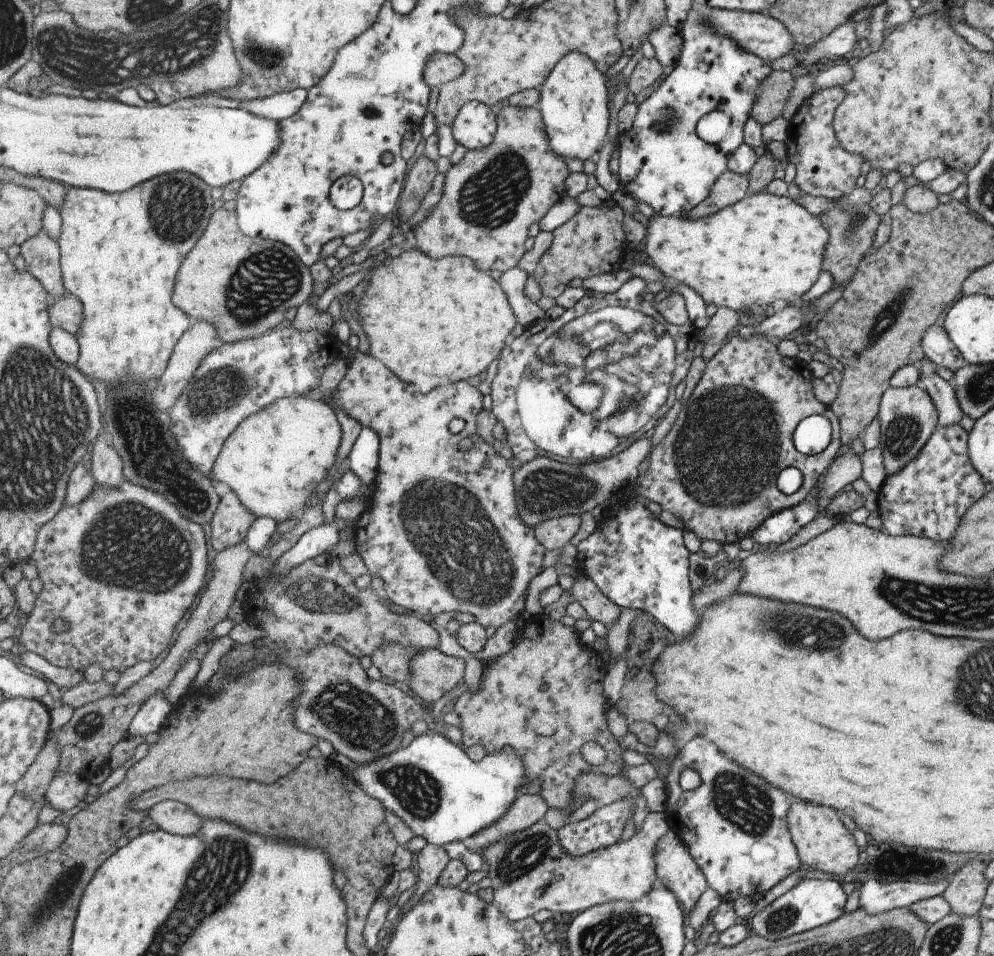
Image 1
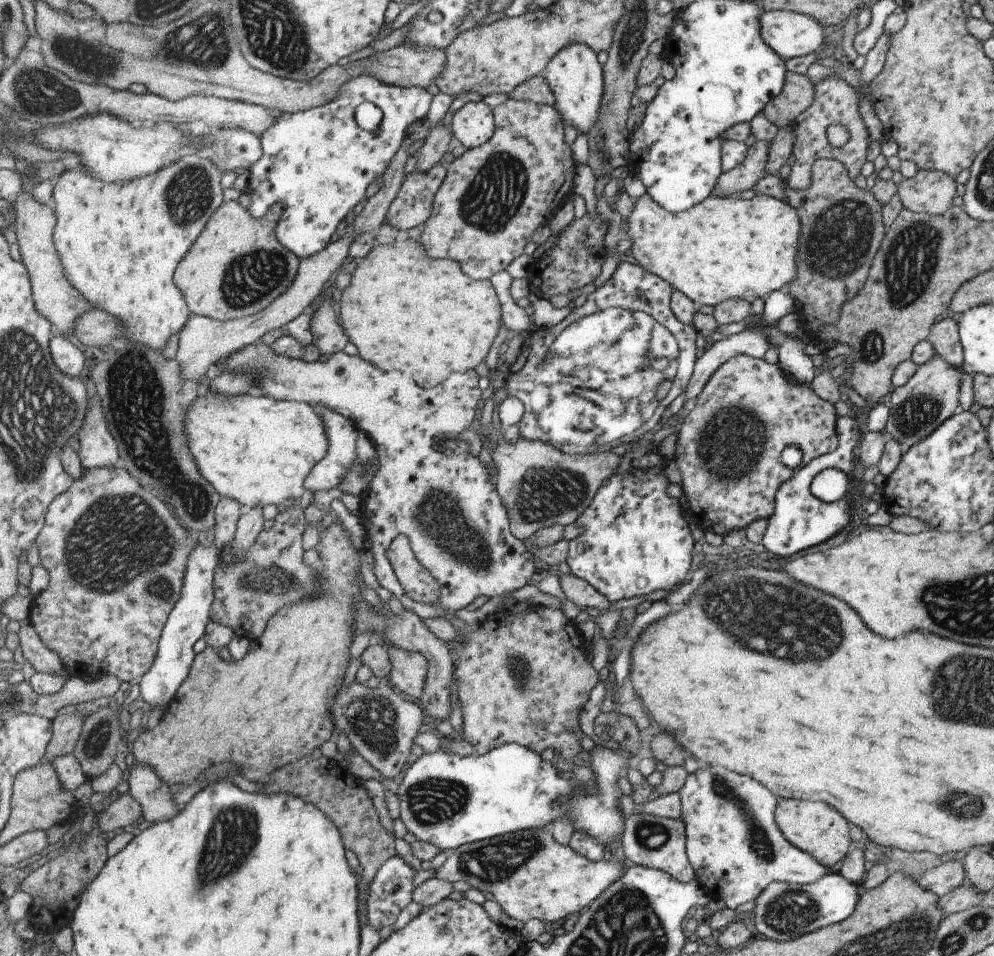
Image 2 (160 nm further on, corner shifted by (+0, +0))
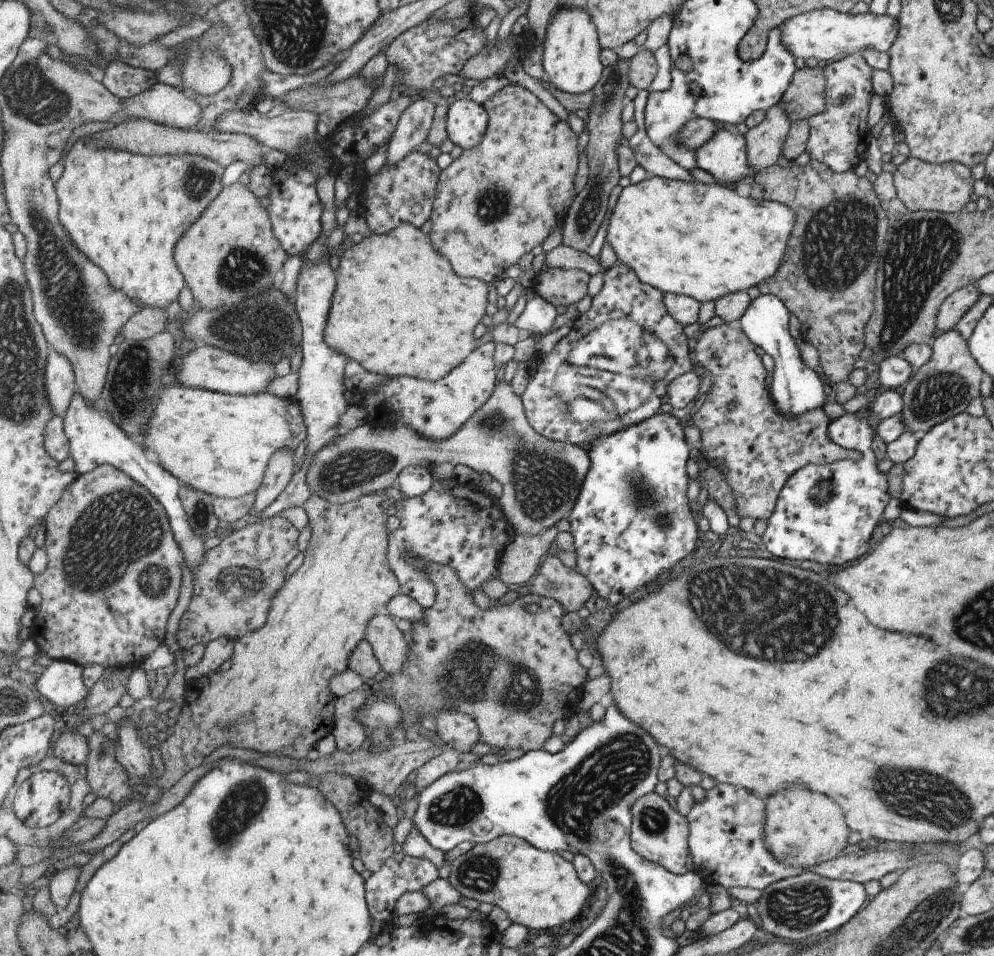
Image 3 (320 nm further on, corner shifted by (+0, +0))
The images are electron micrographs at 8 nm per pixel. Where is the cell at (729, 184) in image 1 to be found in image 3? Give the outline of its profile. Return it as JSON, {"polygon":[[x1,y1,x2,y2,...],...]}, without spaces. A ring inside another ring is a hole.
{"polygon":[[775,103,764,111,763,120,744,134,746,159,753,173,777,162,790,124,780,104]]}

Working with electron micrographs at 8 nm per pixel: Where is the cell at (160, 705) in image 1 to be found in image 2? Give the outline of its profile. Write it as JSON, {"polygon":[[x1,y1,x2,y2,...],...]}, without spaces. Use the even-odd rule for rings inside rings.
{"polygon":[[196,540,196,547,192,548,191,558,188,562,183,594,165,625,155,663,139,682,140,692,151,709,155,707,167,708,167,704,174,700,179,687,189,676,197,656,195,655,195,642,205,638,206,626,211,621,210,614,214,603,214,578,220,560,221,552,215,544,205,546]]}

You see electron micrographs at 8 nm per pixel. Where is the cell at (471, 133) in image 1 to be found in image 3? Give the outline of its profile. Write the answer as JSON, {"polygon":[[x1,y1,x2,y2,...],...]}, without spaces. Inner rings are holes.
{"polygon":[[471,99,455,101,448,110,449,139,462,149,476,147,488,132,490,116,483,104]]}

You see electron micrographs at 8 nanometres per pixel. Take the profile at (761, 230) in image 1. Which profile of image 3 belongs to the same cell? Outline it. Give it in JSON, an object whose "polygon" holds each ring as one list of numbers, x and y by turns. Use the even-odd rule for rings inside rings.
{"polygon":[[649,176,643,182,623,188,603,234,617,259,635,270,642,281,664,293,685,295,701,302,719,299,730,292,745,291,774,275,793,223,792,210,775,201,744,198,733,189,715,183]]}

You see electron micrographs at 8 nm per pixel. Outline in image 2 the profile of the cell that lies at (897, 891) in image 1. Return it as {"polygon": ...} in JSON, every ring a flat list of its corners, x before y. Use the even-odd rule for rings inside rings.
{"polygon":[[947,861,925,871,916,880,922,889,938,897,951,892,964,882,964,868,961,861]]}

